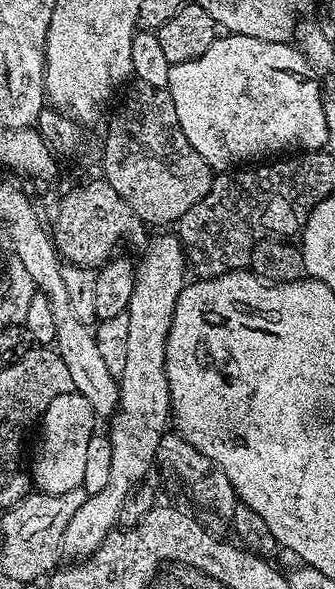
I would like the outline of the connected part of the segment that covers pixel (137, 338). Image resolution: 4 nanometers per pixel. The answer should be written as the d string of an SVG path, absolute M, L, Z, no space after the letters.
M175 233L157 236L148 245L147 252L143 255L143 261L138 262L135 273L135 292L133 297L129 297L129 305L125 312L129 317L129 342L125 356L125 369L117 376L119 406L109 419L109 424L111 424L109 438L113 445L111 475L105 484L105 489L101 489L101 493L96 495L88 495L81 505L81 509L77 509L77 513L73 513L69 525L65 525L62 554L66 558L68 555L68 560L82 561L103 544L108 533L116 530L119 514L131 492L146 480L143 478L150 473L151 466L156 466L159 442L162 441L168 430L171 419L171 394L169 393L169 377L167 376L167 338L171 328L171 318L175 312L175 302L179 300L179 294L183 292L185 286L183 274L188 274L188 271L189 264L187 256L183 252L183 244L180 242L178 234Z

